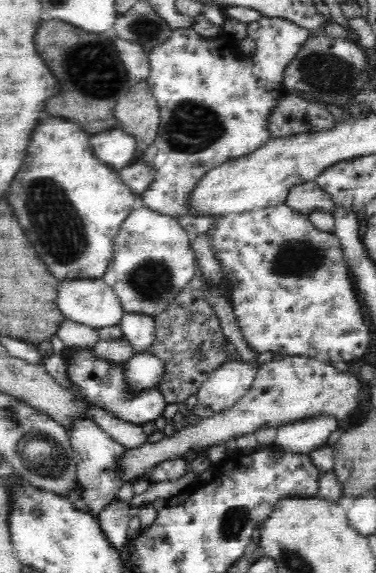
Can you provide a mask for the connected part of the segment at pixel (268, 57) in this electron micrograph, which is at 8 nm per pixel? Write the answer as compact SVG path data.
M262 16L250 22L248 30L252 30L248 35L256 42L256 52L252 57L240 53L238 42L232 35L221 32L216 37L203 37L192 27L172 29L170 36L162 40L163 44L148 52L150 71L146 81L159 106L160 125L156 139L144 151L143 159L156 173L148 188L140 194L142 207L170 217L196 215L188 200L202 176L214 166L254 152L272 138L267 130L267 120L286 91L283 86L284 69L302 50L312 33L294 25L294 22Z

